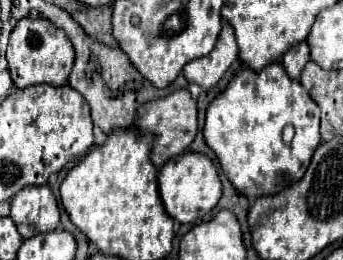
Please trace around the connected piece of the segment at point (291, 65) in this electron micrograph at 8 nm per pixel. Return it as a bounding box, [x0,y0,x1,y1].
[282,42,310,80]

